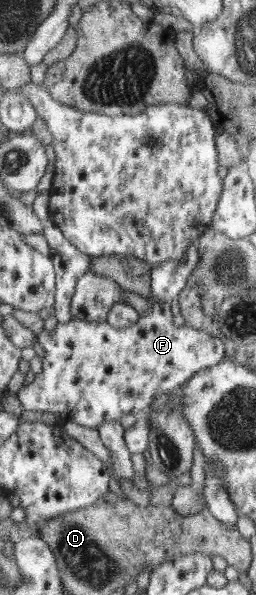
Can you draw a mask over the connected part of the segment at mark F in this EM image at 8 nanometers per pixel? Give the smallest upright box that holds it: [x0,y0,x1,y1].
[17,260,227,430]

